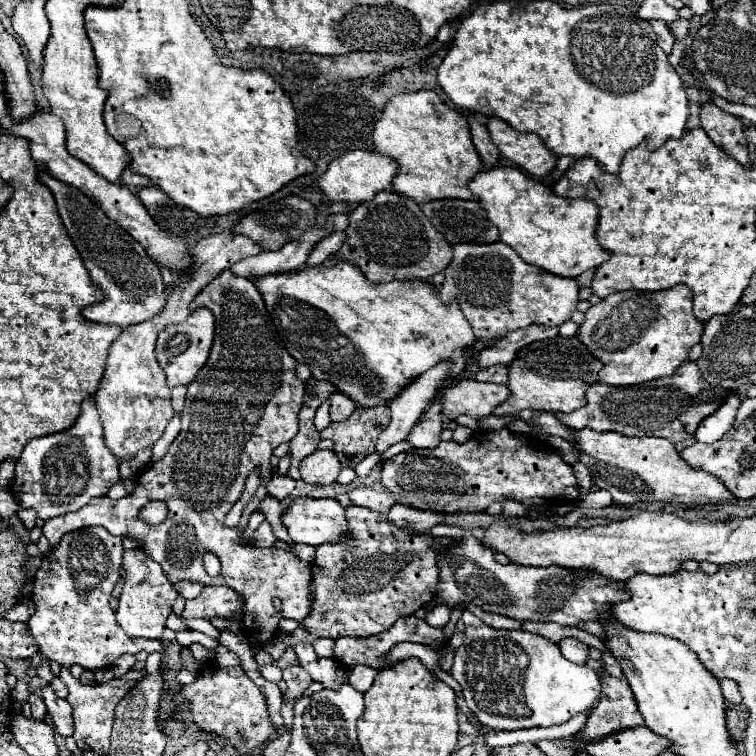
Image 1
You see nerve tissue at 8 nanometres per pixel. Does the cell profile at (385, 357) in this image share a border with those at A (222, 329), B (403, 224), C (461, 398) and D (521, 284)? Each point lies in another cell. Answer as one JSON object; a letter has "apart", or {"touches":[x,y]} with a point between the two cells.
{"A":{"touches":[273,322]},"B":{"touches":[376,281]},"C":{"touches":[440,398]},"D":{"touches":[461,311]}}

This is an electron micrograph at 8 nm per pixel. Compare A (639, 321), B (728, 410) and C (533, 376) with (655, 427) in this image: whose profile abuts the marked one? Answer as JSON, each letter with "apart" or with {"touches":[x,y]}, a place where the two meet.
{"A":{"touches":[644,381]},"B":{"touches":[713,413]},"C":{"touches":[585,399]}}

